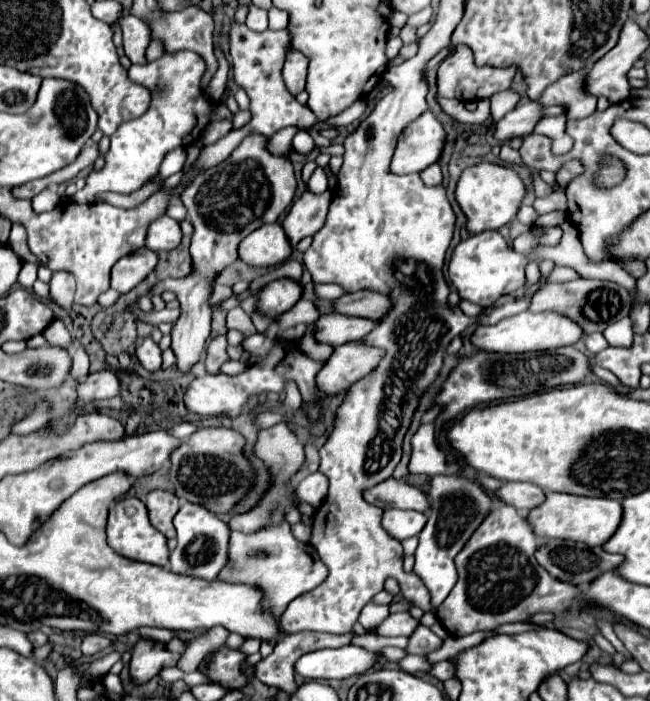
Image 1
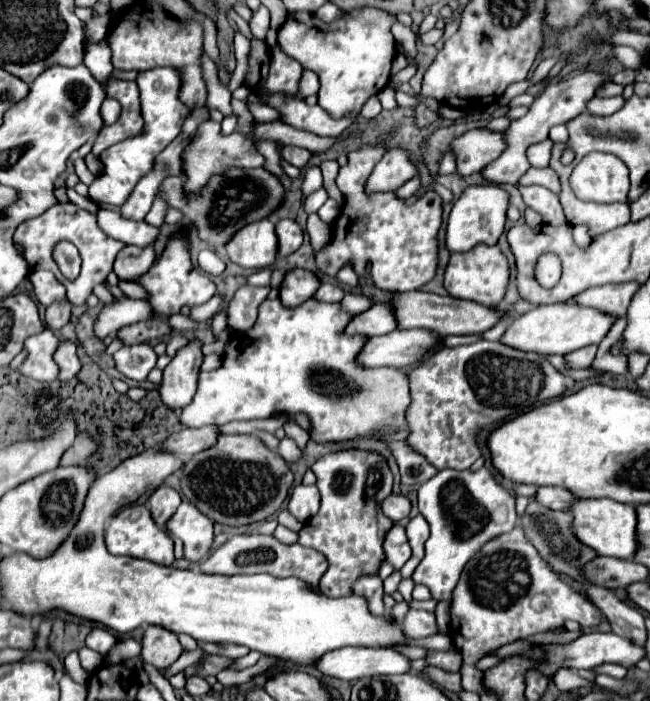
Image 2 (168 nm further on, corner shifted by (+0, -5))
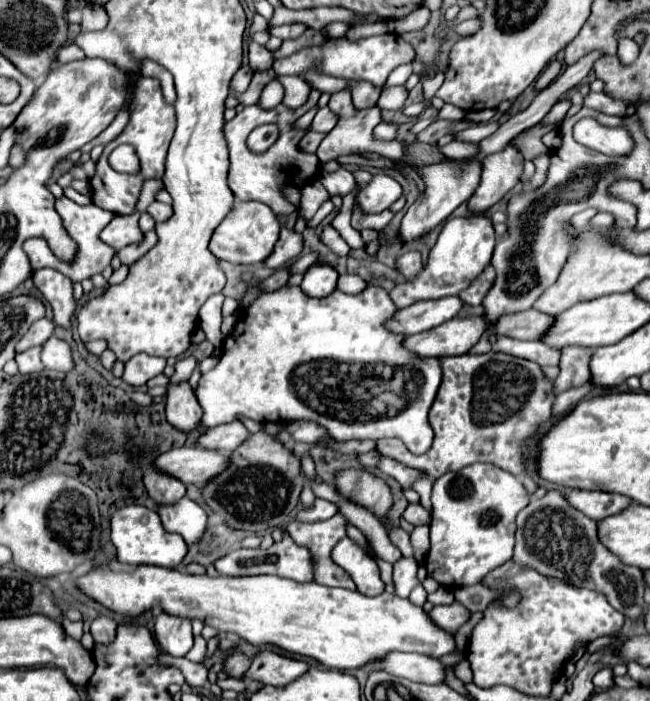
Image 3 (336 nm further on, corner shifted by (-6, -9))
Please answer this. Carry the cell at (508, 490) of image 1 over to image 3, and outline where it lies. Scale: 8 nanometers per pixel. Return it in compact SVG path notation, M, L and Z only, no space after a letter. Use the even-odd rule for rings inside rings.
M569 490L565 494L567 502L575 506L579 512L589 516L591 520L601 520L611 514L621 512L631 504L629 498L619 496L619 494L609 494L609 492L585 492L585 490Z

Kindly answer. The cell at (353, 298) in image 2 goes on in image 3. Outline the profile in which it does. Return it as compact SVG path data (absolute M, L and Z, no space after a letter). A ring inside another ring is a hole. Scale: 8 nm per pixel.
M471 214L471 216L451 218L443 226L423 272L413 282L397 284L389 292L391 300L395 302L395 306L403 308L403 306L409 306L419 300L435 300L435 298L459 294L491 262L493 250L495 250L495 228L493 228L493 222L487 214Z

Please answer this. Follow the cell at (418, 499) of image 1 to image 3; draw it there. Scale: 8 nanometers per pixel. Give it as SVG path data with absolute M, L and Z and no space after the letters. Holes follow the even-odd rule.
M409 504L403 512L403 518L413 526L421 526L429 522L429 512L421 504Z

